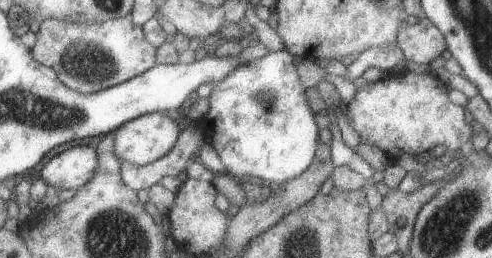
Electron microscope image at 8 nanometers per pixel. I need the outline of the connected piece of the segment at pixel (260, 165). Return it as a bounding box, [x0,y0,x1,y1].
[208,49,318,183]

